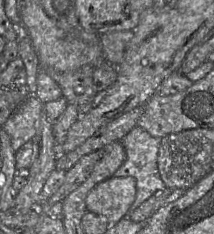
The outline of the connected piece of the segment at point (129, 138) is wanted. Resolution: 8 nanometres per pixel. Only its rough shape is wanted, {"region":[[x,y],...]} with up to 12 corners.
{"region":[[135,126],[120,140],[126,159],[113,176],[136,180],[130,211],[167,189],[160,139]]}

